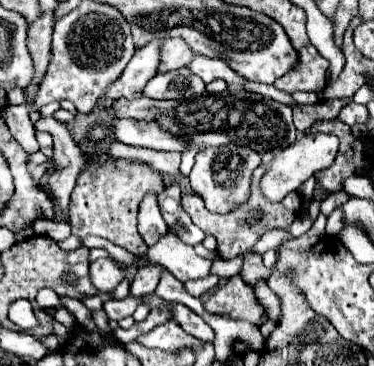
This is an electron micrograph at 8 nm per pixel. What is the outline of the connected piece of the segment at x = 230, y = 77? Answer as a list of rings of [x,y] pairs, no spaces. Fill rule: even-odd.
[[[194,54],[192,58],[192,64],[188,64],[188,68],[200,76],[206,84],[216,80],[216,78],[222,78],[226,80],[228,84],[244,84],[244,78],[238,76],[226,62],[222,62],[220,58],[206,58],[202,54]]]

